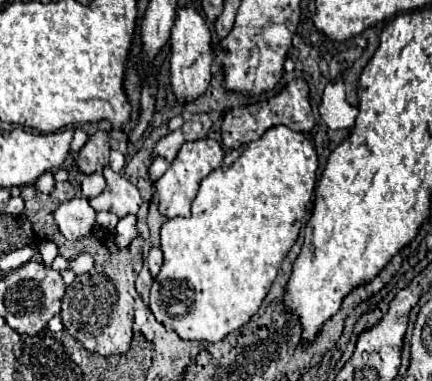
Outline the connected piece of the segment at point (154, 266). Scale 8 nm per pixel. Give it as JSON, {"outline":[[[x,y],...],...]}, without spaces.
{"outline":[[[151,247],[149,255],[147,255],[147,263],[149,263],[149,271],[151,271],[151,275],[155,277],[155,273],[159,273],[161,263],[163,263],[163,253],[161,253],[159,247]]]}

